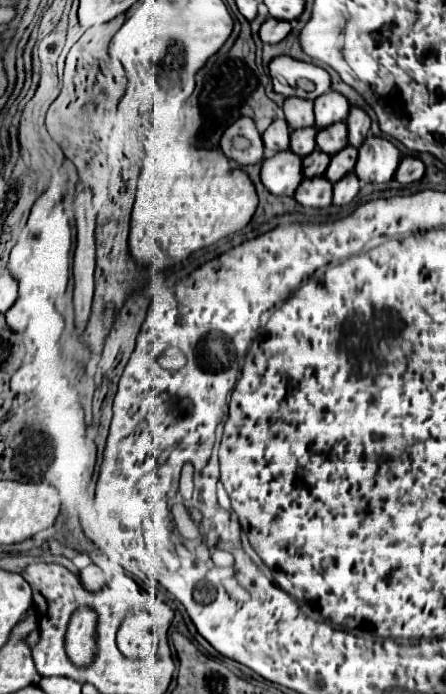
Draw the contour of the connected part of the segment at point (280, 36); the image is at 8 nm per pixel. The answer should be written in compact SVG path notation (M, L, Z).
M269 17L259 29L259 37L263 43L279 43L289 35L289 31L291 31L289 21L279 21L279 19Z

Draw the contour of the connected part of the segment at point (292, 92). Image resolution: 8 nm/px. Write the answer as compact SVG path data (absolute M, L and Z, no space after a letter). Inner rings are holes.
M281 55L271 59L269 63L269 75L273 79L273 87L277 93L285 97L303 97L303 99L317 99L319 95L327 93L331 89L331 77L329 73L313 63L297 61L293 57ZM299 79L307 79L315 85L313 91L299 89Z

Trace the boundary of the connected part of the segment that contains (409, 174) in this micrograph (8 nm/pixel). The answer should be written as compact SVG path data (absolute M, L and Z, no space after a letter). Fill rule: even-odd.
M403 157L403 161L399 163L397 171L395 171L395 179L401 181L401 183L413 183L413 181L419 181L425 173L425 165L419 157Z

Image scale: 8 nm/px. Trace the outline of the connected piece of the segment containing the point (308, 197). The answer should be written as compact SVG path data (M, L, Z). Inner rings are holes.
M307 177L295 191L295 199L305 207L329 207L333 197L333 185L327 177Z

